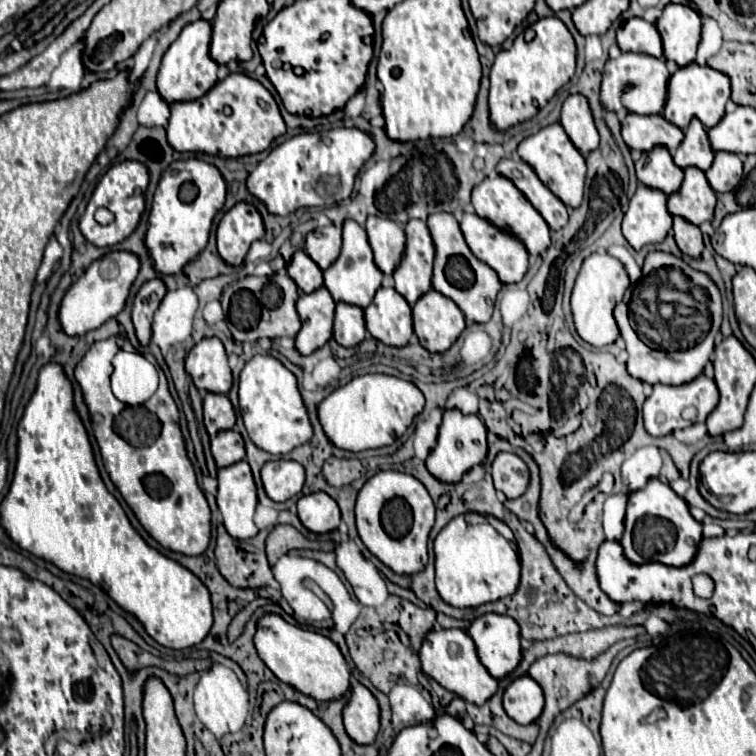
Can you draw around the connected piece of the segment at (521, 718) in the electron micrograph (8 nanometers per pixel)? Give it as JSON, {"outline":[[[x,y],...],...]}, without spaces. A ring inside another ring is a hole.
{"outline":[[[529,675],[513,679],[503,693],[503,707],[511,719],[521,725],[537,721],[543,711],[543,691]]]}

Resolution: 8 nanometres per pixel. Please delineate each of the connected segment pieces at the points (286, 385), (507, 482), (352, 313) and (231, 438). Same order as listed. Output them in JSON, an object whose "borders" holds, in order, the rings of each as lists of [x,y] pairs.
{"borders":[[[[255,355],[245,363],[239,377],[239,405],[251,441],[271,455],[287,455],[313,437],[313,427],[297,387],[297,377],[271,355]]],[[[499,453],[493,463],[495,489],[507,499],[517,499],[529,485],[529,469],[515,453]]],[[[337,303],[333,337],[343,347],[357,347],[365,339],[363,309],[349,307],[349,303]]],[[[219,431],[211,441],[211,451],[219,467],[233,465],[245,459],[245,443],[239,431]]]]}

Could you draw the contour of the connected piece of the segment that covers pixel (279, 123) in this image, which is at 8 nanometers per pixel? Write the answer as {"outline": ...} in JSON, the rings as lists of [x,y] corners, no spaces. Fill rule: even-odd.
{"outline":[[[229,73],[201,99],[171,103],[167,141],[175,151],[201,151],[209,155],[219,153],[219,157],[239,157],[265,151],[273,139],[285,133],[285,129],[285,121],[273,95],[253,77],[245,73]],[[225,105],[233,109],[231,115],[223,113]]]}

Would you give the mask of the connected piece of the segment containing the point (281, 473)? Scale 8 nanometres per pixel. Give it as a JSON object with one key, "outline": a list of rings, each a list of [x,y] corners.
{"outline":[[[275,459],[265,463],[261,469],[261,479],[267,495],[273,501],[287,501],[301,493],[305,483],[305,469],[291,459]]]}

